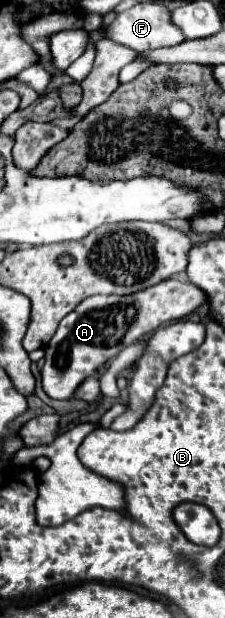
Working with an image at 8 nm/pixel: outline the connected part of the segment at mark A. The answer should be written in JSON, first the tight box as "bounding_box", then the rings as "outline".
{"bounding_box":[41,279,207,399],"outline":[[[165,279],[149,289],[143,289],[143,291],[131,293],[131,295],[91,295],[91,297],[87,297],[59,323],[59,329],[53,335],[51,345],[49,343],[45,345],[45,365],[41,369],[43,391],[51,399],[71,399],[75,389],[89,375],[93,375],[105,361],[109,361],[111,357],[121,353],[125,347],[133,345],[145,333],[151,333],[165,323],[177,321],[177,319],[193,313],[197,307],[201,307],[205,303],[207,303],[207,295],[203,289],[199,289],[197,285],[193,285],[189,281],[179,281],[179,279]]]}

